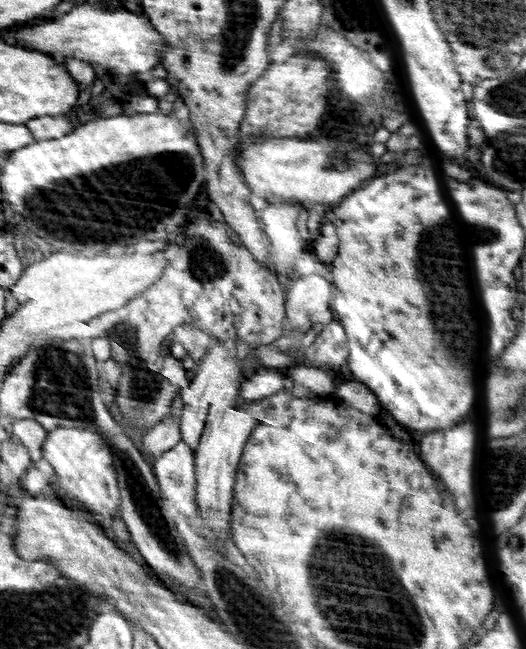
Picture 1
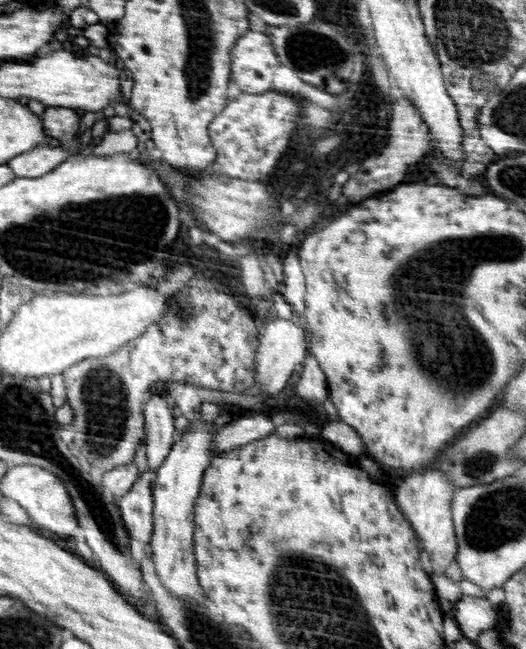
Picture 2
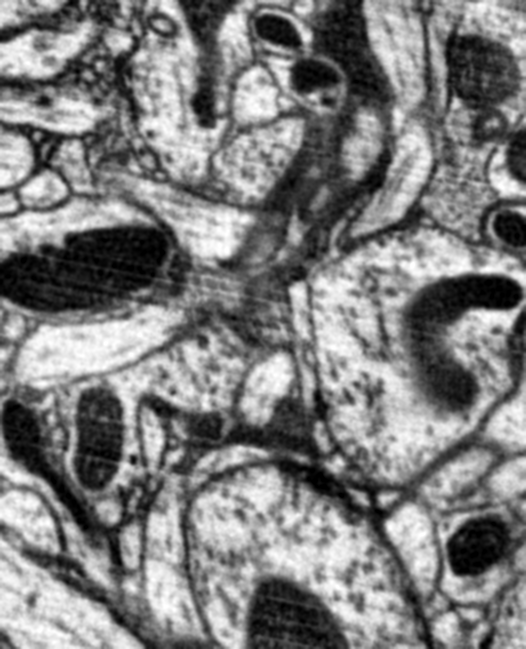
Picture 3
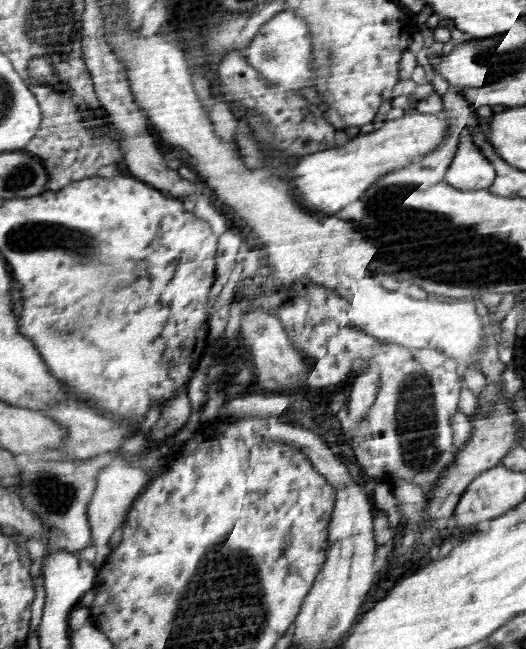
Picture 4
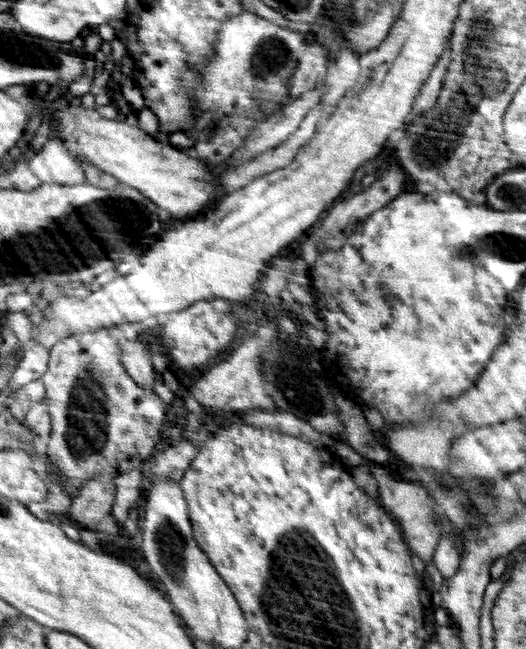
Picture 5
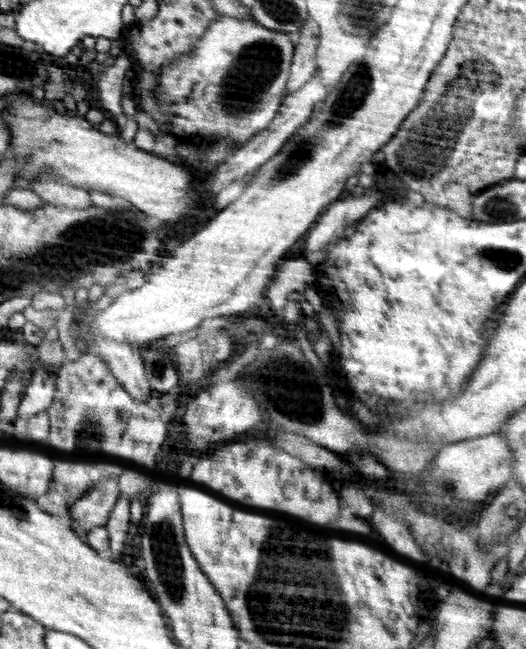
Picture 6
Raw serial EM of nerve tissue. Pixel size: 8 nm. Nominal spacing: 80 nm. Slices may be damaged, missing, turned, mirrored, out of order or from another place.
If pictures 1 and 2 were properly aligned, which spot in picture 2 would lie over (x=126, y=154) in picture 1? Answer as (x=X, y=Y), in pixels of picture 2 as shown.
(x=104, y=192)

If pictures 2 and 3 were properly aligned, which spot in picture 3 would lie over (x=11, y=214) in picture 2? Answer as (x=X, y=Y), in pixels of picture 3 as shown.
(x=14, y=244)

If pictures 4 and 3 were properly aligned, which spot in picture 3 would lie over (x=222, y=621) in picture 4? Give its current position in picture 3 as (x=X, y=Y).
(x=285, y=648)

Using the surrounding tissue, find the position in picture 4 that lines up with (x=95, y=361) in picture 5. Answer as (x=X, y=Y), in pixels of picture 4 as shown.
(x=413, y=377)

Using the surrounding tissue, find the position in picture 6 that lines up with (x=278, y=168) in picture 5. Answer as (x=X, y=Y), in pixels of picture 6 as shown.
(x=277, y=172)

